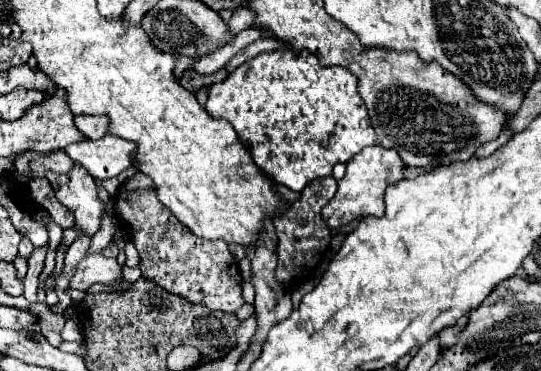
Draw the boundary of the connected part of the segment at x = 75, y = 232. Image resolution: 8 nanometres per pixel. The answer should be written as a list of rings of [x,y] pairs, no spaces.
[[[74,164],[74,170],[70,174],[64,174],[64,176],[62,174],[48,174],[46,178],[50,180],[50,184],[52,184],[54,192],[56,192],[58,202],[64,204],[74,214],[74,226],[68,228],[68,230],[63,230],[63,240],[56,252],[56,263],[52,272],[52,278],[56,281],[62,274],[66,246],[72,240],[80,238],[80,236],[90,236],[92,238],[100,230],[100,226],[102,226],[102,216],[104,214],[114,214],[114,202],[112,200],[110,202],[102,202],[98,198],[96,182],[94,182],[94,178],[90,174],[86,174],[86,170],[82,170],[82,166],[76,166]]]

